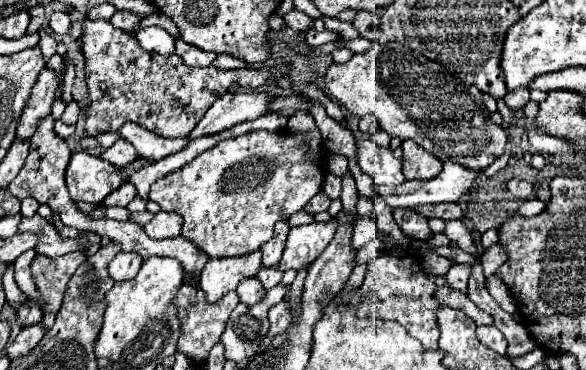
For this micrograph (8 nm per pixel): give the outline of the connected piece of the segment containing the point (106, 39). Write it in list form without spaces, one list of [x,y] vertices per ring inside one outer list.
[[[84,20],[84,74],[86,74],[86,86],[88,86],[88,110],[86,110],[86,124],[84,132],[86,136],[98,136],[104,132],[116,132],[122,124],[134,122],[140,124],[146,130],[156,132],[164,138],[176,138],[176,136],[188,136],[190,130],[198,124],[198,120],[204,116],[204,112],[212,106],[214,100],[218,100],[228,88],[236,82],[242,88],[258,88],[266,80],[284,76],[286,66],[272,68],[272,70],[256,70],[256,68],[244,68],[244,70],[218,70],[214,66],[208,68],[190,68],[182,62],[180,56],[160,56],[152,52],[144,52],[140,44],[136,44],[136,38],[130,36],[124,30],[114,28],[108,20]]]

